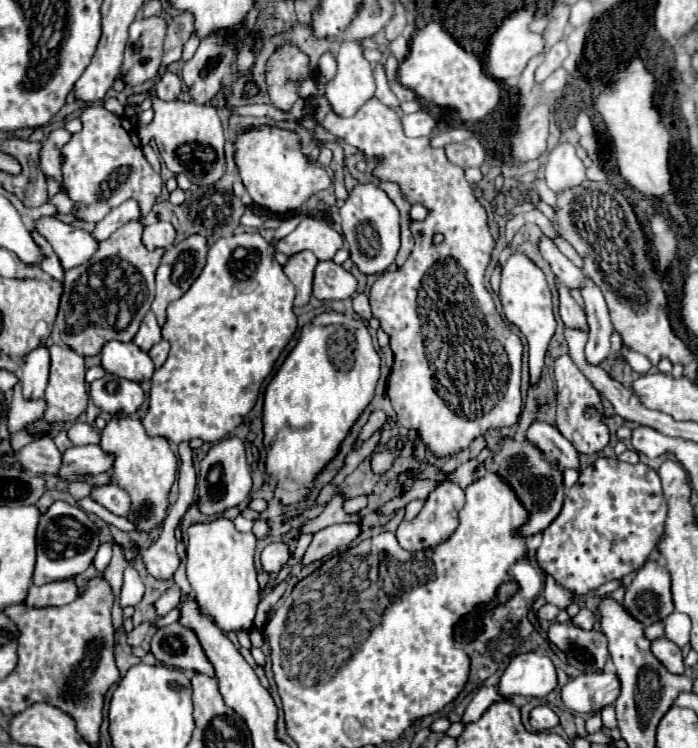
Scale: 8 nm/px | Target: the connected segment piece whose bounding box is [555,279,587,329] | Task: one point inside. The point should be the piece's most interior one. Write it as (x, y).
(570, 312)

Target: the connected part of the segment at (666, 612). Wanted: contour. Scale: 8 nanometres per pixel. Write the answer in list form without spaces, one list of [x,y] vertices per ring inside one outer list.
[[[655,561],[645,563],[627,589],[625,607],[643,625],[651,625],[669,617],[673,613],[673,599],[667,567]]]

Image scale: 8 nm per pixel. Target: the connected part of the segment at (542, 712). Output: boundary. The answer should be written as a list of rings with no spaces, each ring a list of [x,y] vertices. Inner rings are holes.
[[[539,705],[531,711],[529,715],[529,723],[535,731],[543,731],[543,729],[551,729],[555,725],[559,725],[559,717],[553,709],[549,709],[547,705]]]

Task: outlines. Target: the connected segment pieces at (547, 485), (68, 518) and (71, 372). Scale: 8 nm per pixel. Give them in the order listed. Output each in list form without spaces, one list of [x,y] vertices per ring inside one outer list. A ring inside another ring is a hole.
[[[499,437],[497,449],[493,453],[495,473],[513,487],[517,499],[521,499],[523,507],[529,511],[529,519],[517,529],[521,537],[533,537],[543,533],[549,523],[559,515],[565,499],[565,485],[563,485],[563,469],[557,461],[547,461],[543,453],[529,441],[529,439],[513,439],[513,437]]]
[[[55,501],[39,521],[37,529],[37,565],[33,583],[45,585],[51,581],[71,579],[79,573],[83,573],[95,559],[95,553],[101,545],[99,529],[91,521],[91,517],[79,509],[77,505],[69,505],[65,501]]]
[[[51,345],[49,357],[51,357],[51,369],[49,369],[49,385],[45,389],[45,403],[47,403],[45,419],[49,423],[75,421],[87,409],[87,401],[89,401],[85,387],[85,361],[73,349],[61,345]]]

